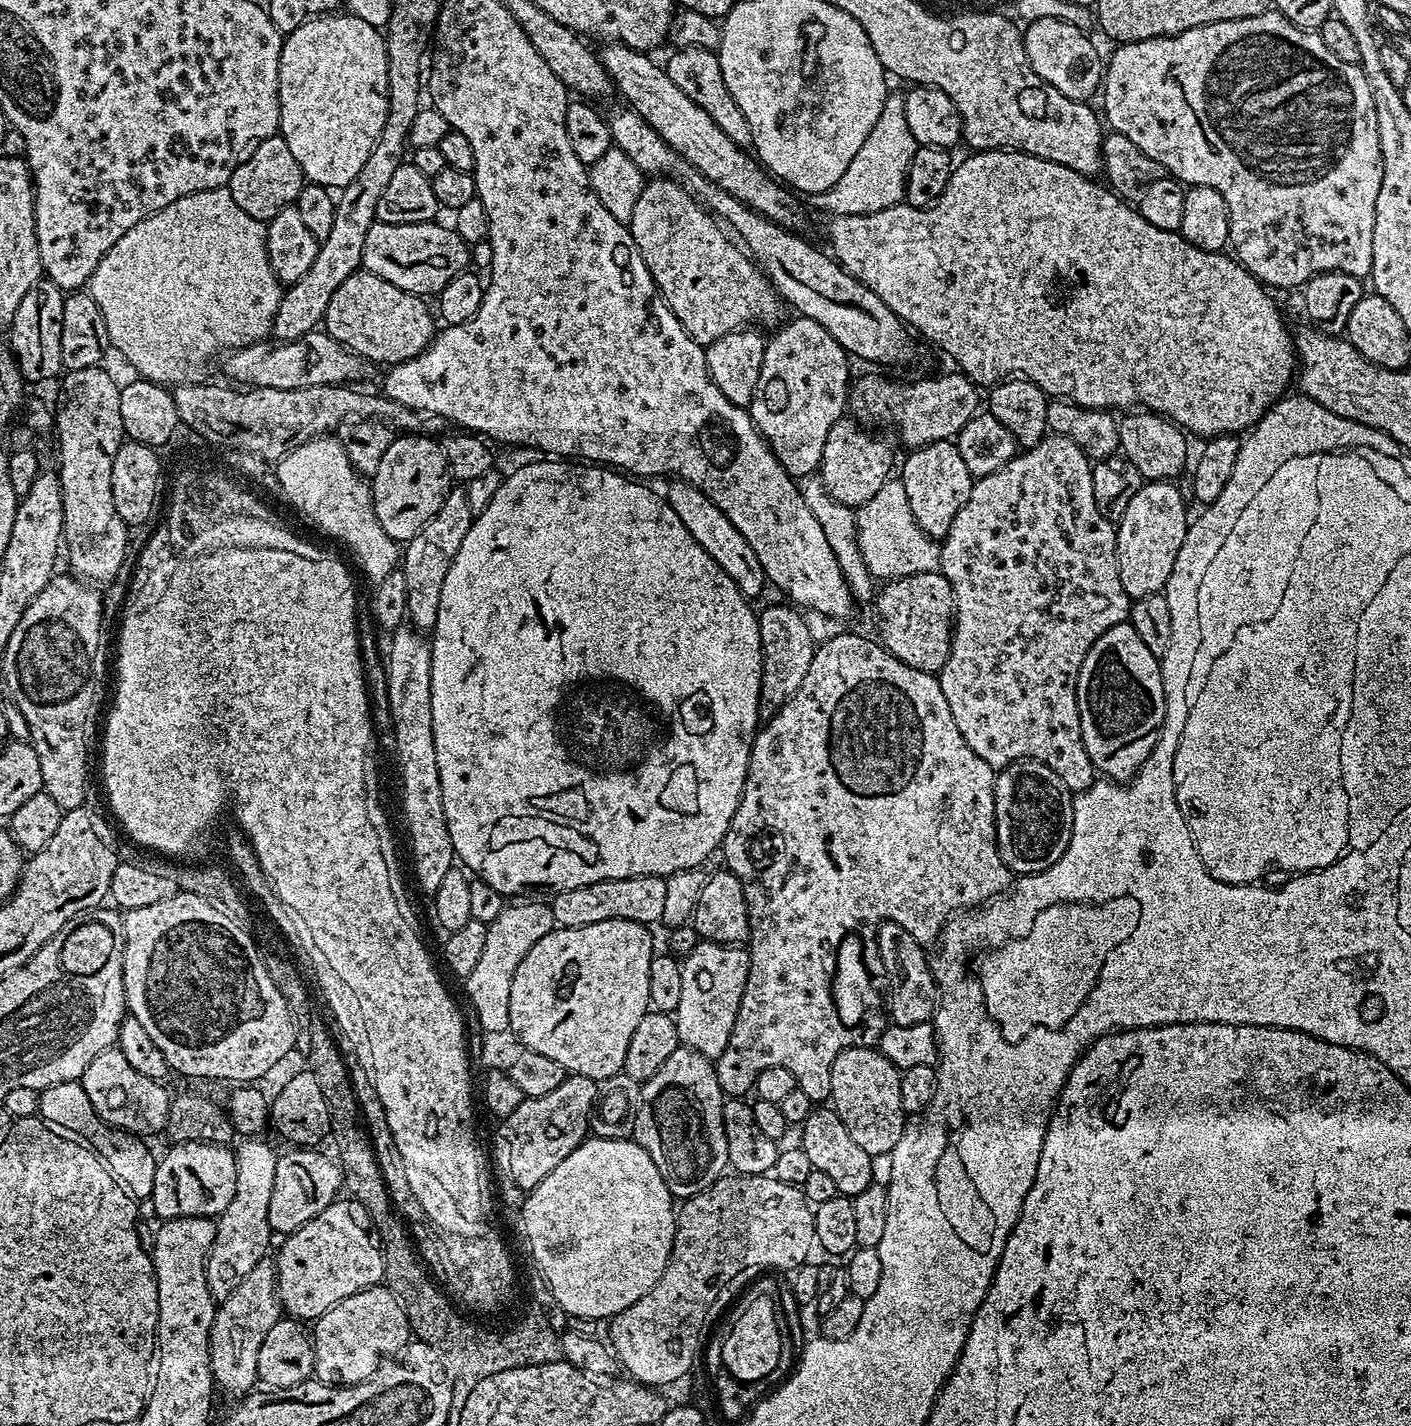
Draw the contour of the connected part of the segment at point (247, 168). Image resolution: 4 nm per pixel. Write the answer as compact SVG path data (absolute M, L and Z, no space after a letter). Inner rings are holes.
M277 134L263 140L254 150L254 154L250 154L250 158L246 158L236 167L230 181L230 189L234 201L242 206L246 214L267 222L283 208L295 205L305 183L304 171L298 166L294 154L290 154L290 146L286 146L284 139Z

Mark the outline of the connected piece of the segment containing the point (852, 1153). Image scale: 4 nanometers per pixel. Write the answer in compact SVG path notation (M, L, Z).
M831 1106L813 1107L812 1113L805 1118L799 1129L799 1147L806 1150L806 1158L810 1158L813 1169L829 1176L834 1182L837 1193L841 1196L857 1196L874 1182L872 1164L874 1158L850 1138L850 1130L842 1126L842 1118L838 1118L835 1108Z

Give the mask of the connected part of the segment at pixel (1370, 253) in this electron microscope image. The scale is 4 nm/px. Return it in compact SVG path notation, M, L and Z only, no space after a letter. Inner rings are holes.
M1269 10L1269 11L1267 11L1267 12L1263 12L1263 13L1262 13L1262 14L1258 14L1258 15L1257 15L1257 16L1255 16L1255 17L1254 17L1254 18L1238 18L1238 19L1237 19L1237 20L1223 20L1223 21L1222 21L1222 22L1214 22L1214 23L1213 23L1213 24L1203 24L1203 25L1202 25L1202 26L1198 26L1198 27L1197 27L1197 28L1191 28L1191 29L1190 29L1190 30L1186 30L1186 31L1185 31L1185 32L1179 32L1179 34L1178 34L1178 35L1176 35L1176 36L1159 36L1159 37L1158 37L1158 38L1150 38L1150 39L1149 39L1149 40L1143 40L1143 41L1142 41L1142 42L1130 42L1130 43L1129 43L1129 44L1122 44L1122 45L1119 45L1119 46L1116 46L1116 47L1113 47L1113 49L1114 49L1114 50L1113 50L1113 52L1112 52L1112 57L1110 57L1110 58L1109 58L1109 60L1108 60L1108 57L1107 57L1107 60L1106 60L1106 67L1105 67L1105 70L1104 70L1104 75L1103 75L1103 77L1102 77L1102 96L1103 96L1103 92L1104 92L1104 112L1103 112L1103 108L1102 108L1102 116L1103 116L1103 119L1104 119L1104 120L1105 120L1105 121L1106 121L1106 124L1107 124L1107 127L1108 127L1108 128L1109 128L1109 129L1111 129L1111 131L1113 131L1113 132L1117 132L1117 133L1118 133L1118 134L1122 134L1122 135L1123 135L1123 136L1125 136L1125 137L1126 137L1126 138L1130 138L1130 142L1134 142L1134 146L1138 146L1138 150L1142 150L1142 154L1146 154L1146 158L1154 158L1154 162L1162 162L1162 166L1163 166L1163 167L1164 167L1164 171L1165 171L1165 173L1167 173L1167 175L1169 175L1169 176L1171 176L1171 177L1173 177L1173 178L1175 178L1175 179L1177 179L1177 180L1179 180L1179 181L1180 181L1180 183L1181 183L1181 184L1183 184L1183 185L1185 185L1185 186L1191 186L1191 185L1193 185L1193 184L1197 184L1197 185L1198 185L1198 186L1210 186L1210 190L1218 190L1218 194L1222 194L1222 198L1226 198L1226 206L1227 206L1227 207L1228 207L1228 213L1229 213L1229 214L1230 214L1230 234L1229 234L1229 235L1228 235L1228 244L1229 244L1229 245L1230 245L1230 248L1233 248L1233 250L1232 250L1232 249L1231 249L1231 251L1232 251L1232 252L1233 252L1233 253L1234 253L1234 256L1235 256L1235 259L1236 259L1236 260L1237 260L1237 261L1238 261L1238 262L1239 262L1239 264L1240 264L1240 265L1241 265L1241 266L1243 266L1243 267L1244 267L1244 269L1246 269L1246 271L1248 271L1248 272L1249 272L1249 274L1251 274L1251 275L1252 275L1252 276L1254 276L1254 277L1256 277L1256 279L1257 279L1257 280L1259 280L1259 281L1260 281L1260 283L1261 283L1261 284L1263 284L1263 285L1265 285L1265 286L1267 286L1267 287L1268 287L1268 288L1269 288L1269 289L1272 289L1272 290L1275 290L1275 288L1296 288L1296 289L1299 289L1299 288L1300 288L1300 287L1301 287L1301 286L1303 286L1303 285L1304 285L1304 283L1305 283L1305 282L1306 282L1306 281L1307 281L1307 280L1309 280L1309 279L1310 279L1310 278L1314 278L1314 277L1315 277L1315 276L1317 276L1317 275L1318 275L1318 274L1322 274L1322 273L1323 273L1323 272L1345 272L1345 273L1346 273L1346 274L1350 274L1350 275L1351 275L1351 276L1359 276L1359 277L1361 277L1361 278L1368 278L1368 277L1371 277L1371 275L1372 275L1372 263L1373 263L1373 262L1374 262L1374 214L1375 214L1375 213L1376 213L1376 203L1377 203L1377 202L1378 202L1378 190L1382 190L1382 170L1383 170L1383 169L1384 169L1384 167L1383 167L1383 166L1382 166L1382 154L1381 154L1381 153L1380 153L1380 143L1379 143L1379 142L1378 142L1378 126L1377 126L1377 125L1376 125L1376 115L1375 115L1375 114L1374 114L1374 98L1373 98L1373 97L1372 97L1372 91L1371 91L1371 90L1370 90L1370 82L1366 82L1366 74L1365 74L1365 73L1364 73L1364 71L1362 71L1362 69L1360 69L1360 66L1359 66L1359 64L1351 64L1351 63L1350 63L1350 62L1338 62L1338 57L1336 57L1336 55L1334 55L1334 54L1333 54L1333 52L1331 52L1331 51L1330 51L1330 50L1329 50L1329 49L1328 49L1328 48L1327 48L1327 46L1326 46L1326 42L1322 42L1322 38L1321 38L1321 37L1320 37L1320 33L1319 33L1319 31L1316 31L1316 30L1309 30L1309 29L1307 29L1307 28L1299 28L1299 27L1298 27L1298 26L1294 26L1294 25L1293 25L1293 24L1291 24L1291 23L1290 23L1290 21L1288 21L1288 20L1287 20L1287 19L1286 19L1286 18L1285 18L1285 16L1283 16L1283 14L1282 14L1282 13L1280 13L1280 12L1278 12L1278 11L1275 11L1275 10Z

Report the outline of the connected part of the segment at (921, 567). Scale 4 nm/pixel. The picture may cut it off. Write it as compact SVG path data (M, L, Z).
M898 478L885 480L884 485L855 513L856 538L869 574L877 581L887 582L900 576L935 572L940 566L940 544L927 536L910 514L904 484Z

